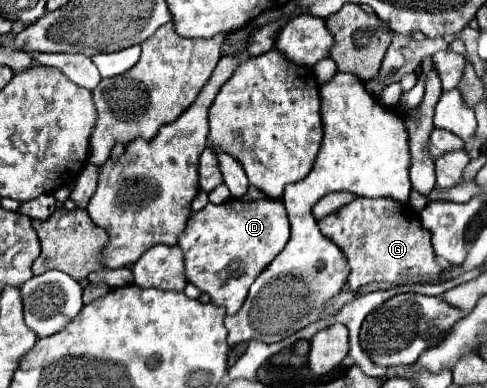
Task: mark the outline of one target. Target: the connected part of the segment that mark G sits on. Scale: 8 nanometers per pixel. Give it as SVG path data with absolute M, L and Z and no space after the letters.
M358 197L355 200L352 202L356 203L348 203L318 221L320 231L332 239L348 259L350 291L356 293L374 281L396 283L396 279L418 279L430 283L442 273L428 231L422 227L420 215L414 209L391 198Z

